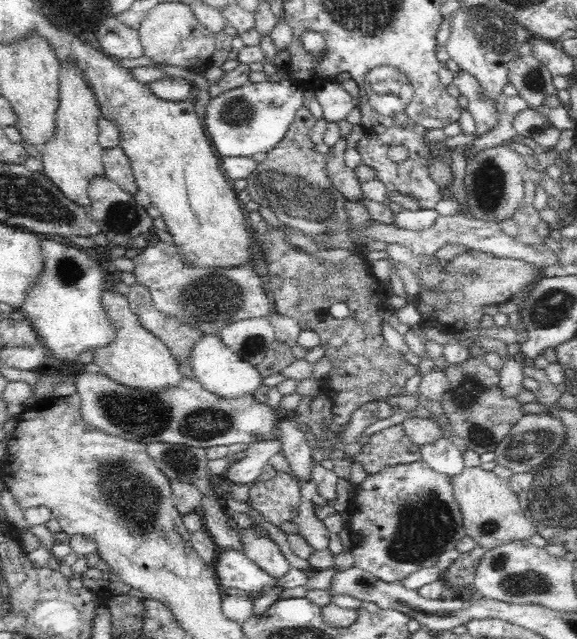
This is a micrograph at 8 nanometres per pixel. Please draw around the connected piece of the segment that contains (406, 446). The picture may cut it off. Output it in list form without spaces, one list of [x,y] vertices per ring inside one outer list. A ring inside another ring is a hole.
[[[402,424],[391,425],[386,429],[382,429],[372,436],[365,447],[361,447],[361,452],[353,457],[350,457],[352,465],[355,463],[361,464],[363,470],[368,475],[378,474],[385,467],[397,467],[399,465],[409,465],[421,460],[420,447],[411,441],[411,438],[402,428]]]

